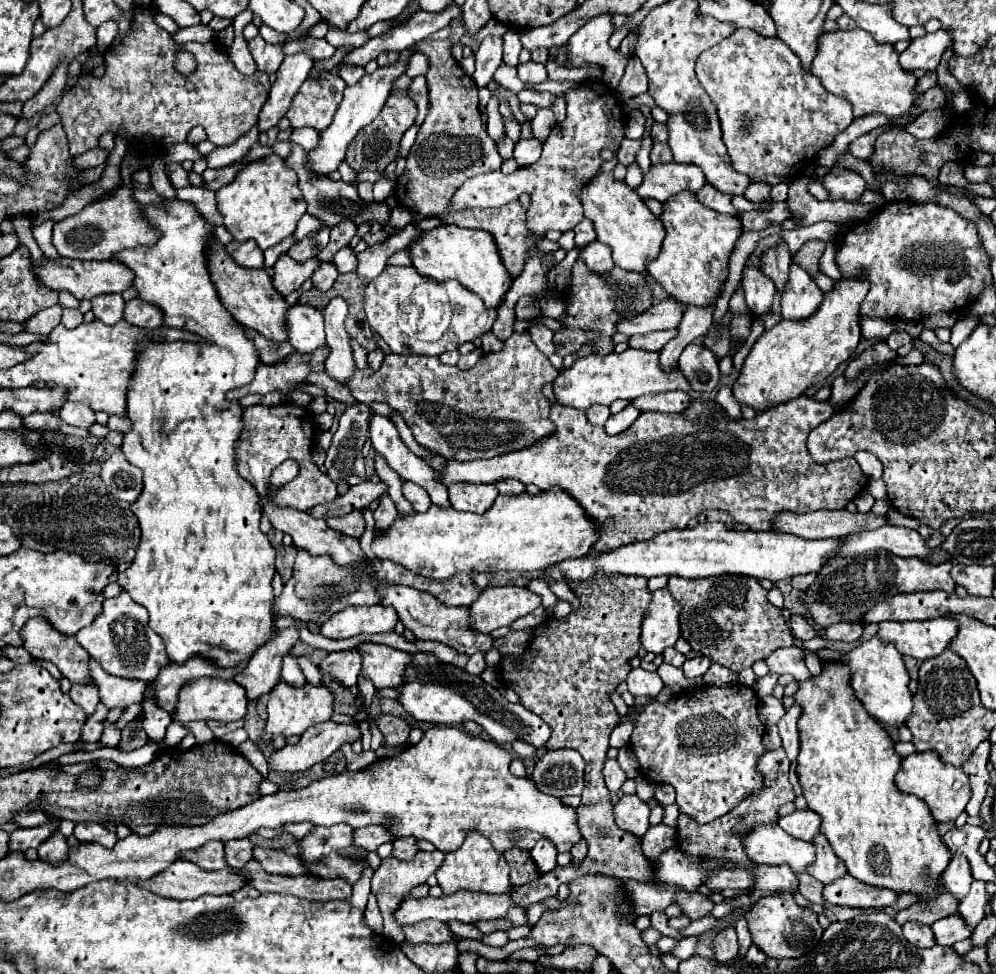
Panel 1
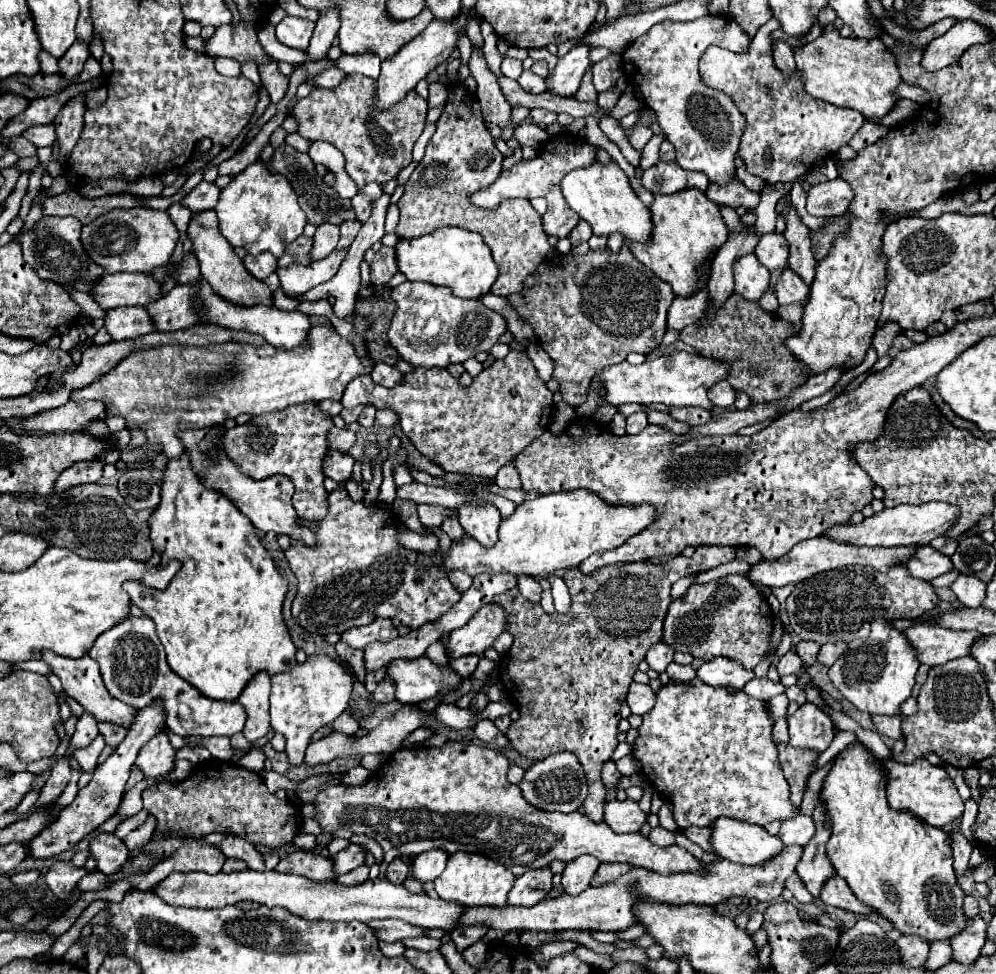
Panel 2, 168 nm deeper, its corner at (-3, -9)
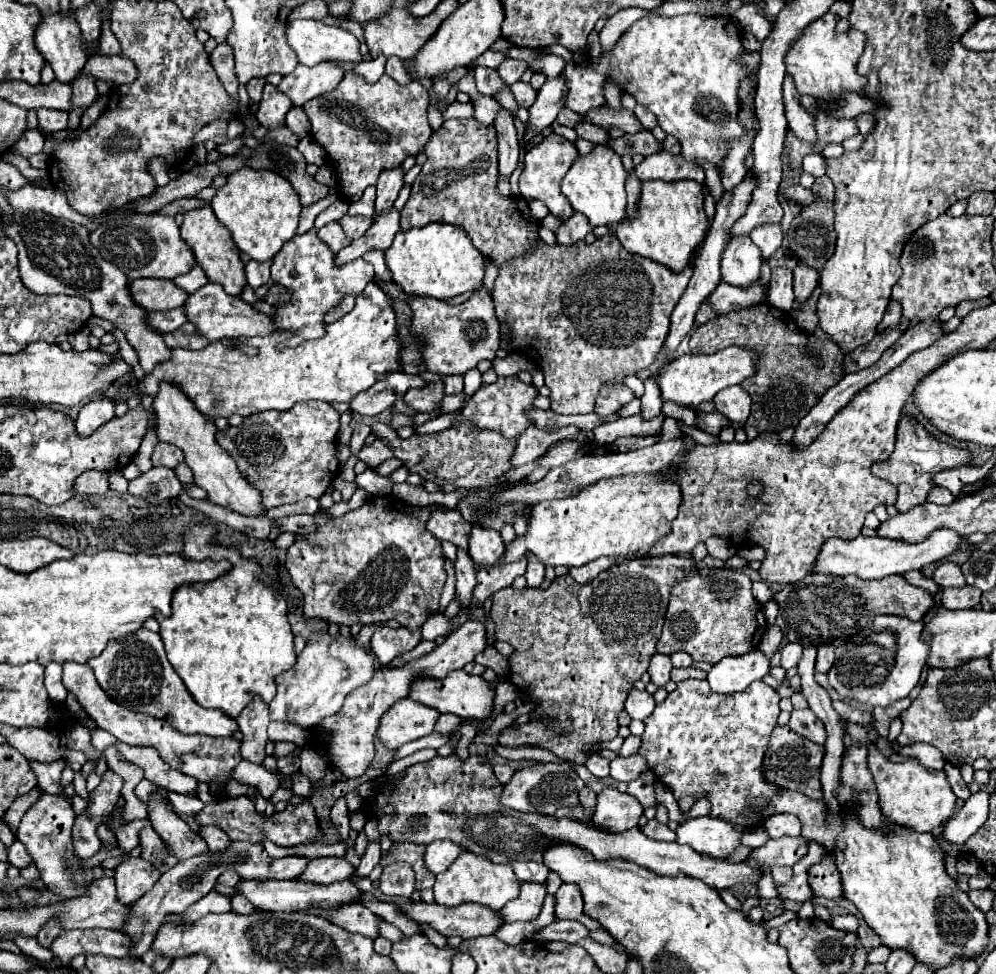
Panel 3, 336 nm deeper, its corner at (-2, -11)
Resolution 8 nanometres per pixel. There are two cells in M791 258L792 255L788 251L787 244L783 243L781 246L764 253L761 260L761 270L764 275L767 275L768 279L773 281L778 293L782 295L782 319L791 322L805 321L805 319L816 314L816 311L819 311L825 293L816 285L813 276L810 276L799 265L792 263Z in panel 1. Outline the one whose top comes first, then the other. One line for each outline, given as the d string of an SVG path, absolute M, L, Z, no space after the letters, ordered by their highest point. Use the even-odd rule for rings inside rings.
M783 243L781 246L765 252L761 260L762 273L773 281L780 295L786 291L791 258L792 255L788 251L787 244Z
M791 263L788 284L781 299L782 319L797 322L812 317L816 311L819 311L824 294L816 285L813 276L799 265Z

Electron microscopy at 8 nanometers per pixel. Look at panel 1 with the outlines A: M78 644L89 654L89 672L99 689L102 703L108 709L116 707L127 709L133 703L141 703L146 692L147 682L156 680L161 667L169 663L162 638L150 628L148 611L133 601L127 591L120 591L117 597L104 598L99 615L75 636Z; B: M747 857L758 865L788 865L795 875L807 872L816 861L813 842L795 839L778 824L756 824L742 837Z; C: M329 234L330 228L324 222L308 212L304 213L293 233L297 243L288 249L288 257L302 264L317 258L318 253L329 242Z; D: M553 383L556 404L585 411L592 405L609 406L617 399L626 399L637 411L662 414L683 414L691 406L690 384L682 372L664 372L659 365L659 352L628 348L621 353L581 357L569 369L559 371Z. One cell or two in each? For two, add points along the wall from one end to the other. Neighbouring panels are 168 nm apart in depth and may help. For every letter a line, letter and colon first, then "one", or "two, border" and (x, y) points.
A: two, border (90, 657), (109, 674), (117, 677), (139, 678), (146, 682)
B: one
C: two, border (325, 226), (310, 234), (296, 241)
D: two, border (686, 392), (680, 389), (665, 390), (658, 393), (643, 394), (629, 402)

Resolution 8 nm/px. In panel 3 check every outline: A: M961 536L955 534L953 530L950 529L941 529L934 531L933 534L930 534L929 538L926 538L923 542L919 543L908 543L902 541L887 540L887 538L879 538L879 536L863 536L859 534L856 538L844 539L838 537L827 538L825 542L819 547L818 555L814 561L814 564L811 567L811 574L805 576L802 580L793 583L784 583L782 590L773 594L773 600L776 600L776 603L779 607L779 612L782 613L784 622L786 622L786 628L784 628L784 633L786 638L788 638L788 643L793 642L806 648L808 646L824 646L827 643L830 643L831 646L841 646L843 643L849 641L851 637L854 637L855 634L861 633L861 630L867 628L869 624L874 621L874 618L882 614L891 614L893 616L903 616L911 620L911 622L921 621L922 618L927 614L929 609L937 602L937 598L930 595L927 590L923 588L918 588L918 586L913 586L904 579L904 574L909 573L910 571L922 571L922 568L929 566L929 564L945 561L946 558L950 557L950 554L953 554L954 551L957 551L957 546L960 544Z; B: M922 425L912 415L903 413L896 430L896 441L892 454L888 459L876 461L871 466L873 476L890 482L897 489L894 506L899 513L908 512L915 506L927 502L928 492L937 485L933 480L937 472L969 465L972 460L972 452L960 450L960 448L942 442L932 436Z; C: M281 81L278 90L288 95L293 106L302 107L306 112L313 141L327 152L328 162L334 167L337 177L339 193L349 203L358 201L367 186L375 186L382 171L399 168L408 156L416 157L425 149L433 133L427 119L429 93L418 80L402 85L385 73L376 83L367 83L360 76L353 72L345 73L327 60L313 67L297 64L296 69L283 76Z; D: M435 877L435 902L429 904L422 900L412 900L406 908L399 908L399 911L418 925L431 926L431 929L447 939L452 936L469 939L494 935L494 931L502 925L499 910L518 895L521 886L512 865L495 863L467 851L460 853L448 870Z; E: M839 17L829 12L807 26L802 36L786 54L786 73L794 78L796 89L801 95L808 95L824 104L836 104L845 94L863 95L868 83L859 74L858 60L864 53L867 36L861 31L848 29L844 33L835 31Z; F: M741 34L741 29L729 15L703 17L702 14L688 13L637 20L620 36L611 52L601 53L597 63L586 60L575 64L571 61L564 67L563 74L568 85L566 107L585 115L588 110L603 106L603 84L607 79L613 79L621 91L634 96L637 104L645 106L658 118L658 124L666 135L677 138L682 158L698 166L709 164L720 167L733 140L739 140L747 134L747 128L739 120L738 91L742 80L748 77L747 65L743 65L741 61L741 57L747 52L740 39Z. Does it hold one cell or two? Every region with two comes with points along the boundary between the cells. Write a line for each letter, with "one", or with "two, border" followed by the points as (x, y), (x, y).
A: two, border (811, 573), (835, 576), (855, 574), (868, 579), (877, 579), (895, 573), (902, 575)
B: one
C: two, border (344, 72), (340, 81), (333, 89), (308, 99), (302, 106)
D: two, border (435, 901), (443, 905), (474, 902), (487, 905), (498, 911)
E: one
F: one

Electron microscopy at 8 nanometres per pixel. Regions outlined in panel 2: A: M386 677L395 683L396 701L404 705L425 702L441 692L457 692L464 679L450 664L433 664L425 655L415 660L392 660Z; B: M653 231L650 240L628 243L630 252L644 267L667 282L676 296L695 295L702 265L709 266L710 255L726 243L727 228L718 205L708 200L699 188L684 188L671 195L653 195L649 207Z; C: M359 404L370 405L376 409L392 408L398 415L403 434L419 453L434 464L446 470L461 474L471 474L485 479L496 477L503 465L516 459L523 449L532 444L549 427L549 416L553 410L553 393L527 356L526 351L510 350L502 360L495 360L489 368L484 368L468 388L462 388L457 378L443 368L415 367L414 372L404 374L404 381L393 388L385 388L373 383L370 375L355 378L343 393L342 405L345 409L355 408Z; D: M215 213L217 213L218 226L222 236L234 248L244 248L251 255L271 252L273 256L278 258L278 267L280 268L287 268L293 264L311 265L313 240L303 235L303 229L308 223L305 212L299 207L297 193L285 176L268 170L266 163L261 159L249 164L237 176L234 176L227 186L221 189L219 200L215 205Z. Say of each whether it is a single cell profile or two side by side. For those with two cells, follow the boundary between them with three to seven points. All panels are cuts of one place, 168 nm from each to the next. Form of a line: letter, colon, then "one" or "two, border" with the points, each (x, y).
A: one
B: one
C: one
D: two, border (302, 235), (294, 239), (284, 249), (284, 252), (278, 259)

